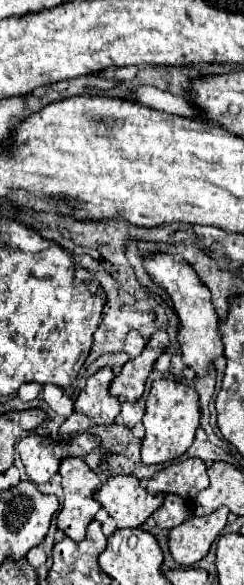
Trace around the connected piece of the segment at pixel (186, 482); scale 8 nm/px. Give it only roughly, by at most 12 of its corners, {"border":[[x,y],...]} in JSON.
{"border":[[184,459],[148,481],[150,493],[192,501],[208,487],[202,459]]}

